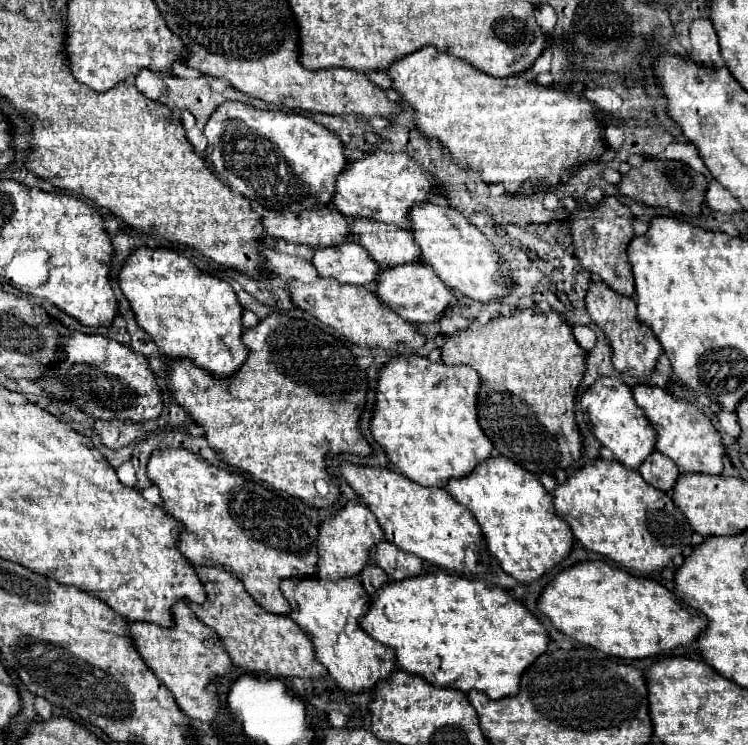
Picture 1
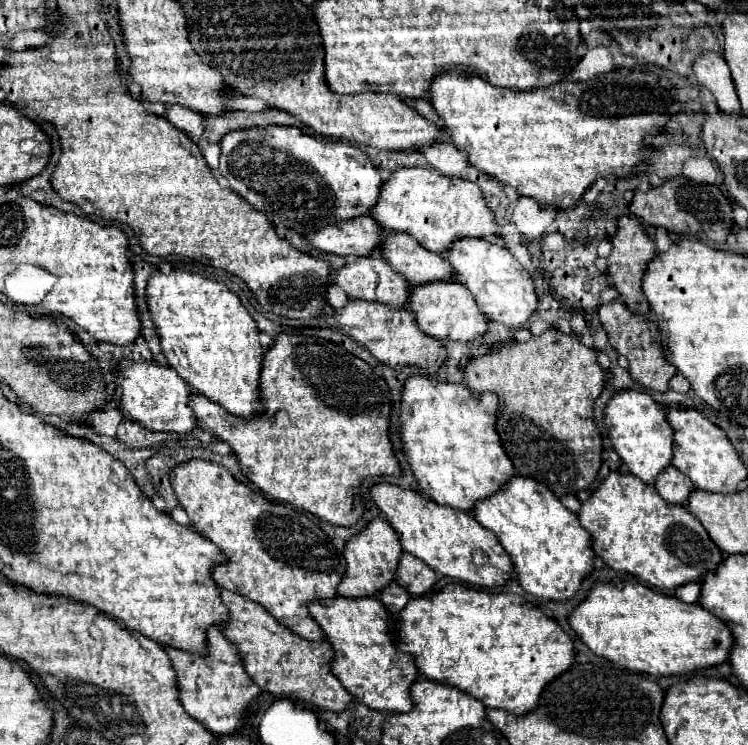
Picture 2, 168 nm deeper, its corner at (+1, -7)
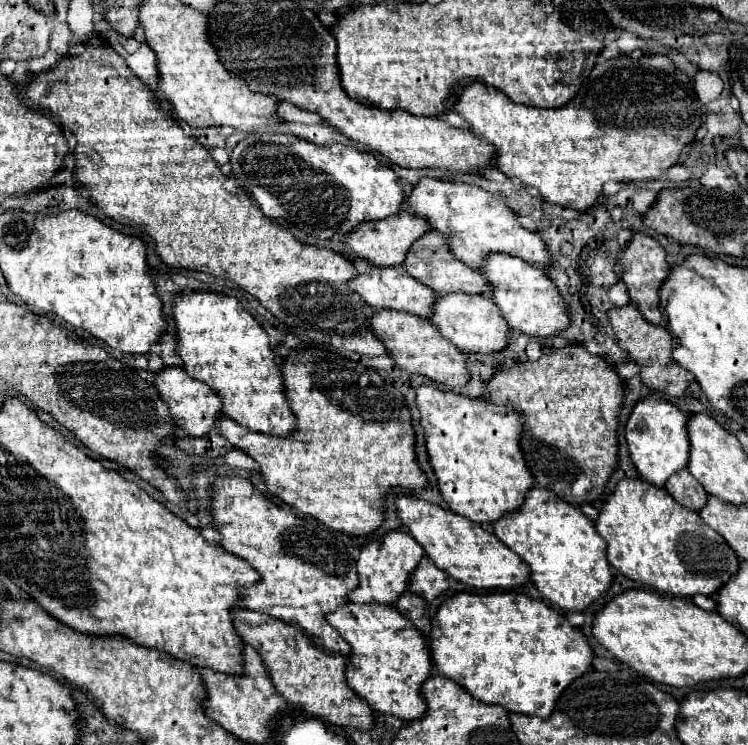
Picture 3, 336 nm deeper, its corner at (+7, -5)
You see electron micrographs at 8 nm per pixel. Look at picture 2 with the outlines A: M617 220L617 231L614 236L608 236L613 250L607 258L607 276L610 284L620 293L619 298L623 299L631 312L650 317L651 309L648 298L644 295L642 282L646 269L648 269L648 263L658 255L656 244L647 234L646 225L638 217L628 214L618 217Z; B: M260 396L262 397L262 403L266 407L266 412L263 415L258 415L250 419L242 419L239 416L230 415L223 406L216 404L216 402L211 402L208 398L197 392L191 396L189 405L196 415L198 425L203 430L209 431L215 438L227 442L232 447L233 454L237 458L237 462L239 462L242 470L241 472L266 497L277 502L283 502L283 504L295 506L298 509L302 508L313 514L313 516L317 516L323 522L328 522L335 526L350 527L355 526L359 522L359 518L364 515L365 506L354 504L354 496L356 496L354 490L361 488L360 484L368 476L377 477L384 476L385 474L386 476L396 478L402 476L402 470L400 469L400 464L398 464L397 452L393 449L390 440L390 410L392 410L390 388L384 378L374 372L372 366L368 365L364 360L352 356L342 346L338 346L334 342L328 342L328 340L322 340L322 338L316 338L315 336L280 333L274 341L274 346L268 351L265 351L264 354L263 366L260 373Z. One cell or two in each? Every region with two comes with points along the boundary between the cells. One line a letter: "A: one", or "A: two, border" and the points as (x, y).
A: one
B: one

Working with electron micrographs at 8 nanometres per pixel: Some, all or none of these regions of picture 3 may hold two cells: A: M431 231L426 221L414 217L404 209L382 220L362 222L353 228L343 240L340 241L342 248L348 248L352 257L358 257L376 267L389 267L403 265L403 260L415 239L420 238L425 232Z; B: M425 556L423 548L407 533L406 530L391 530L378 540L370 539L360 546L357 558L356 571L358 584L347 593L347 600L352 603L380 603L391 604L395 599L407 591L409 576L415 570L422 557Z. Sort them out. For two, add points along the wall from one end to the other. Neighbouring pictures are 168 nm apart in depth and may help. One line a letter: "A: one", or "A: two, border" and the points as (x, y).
A: one
B: one

